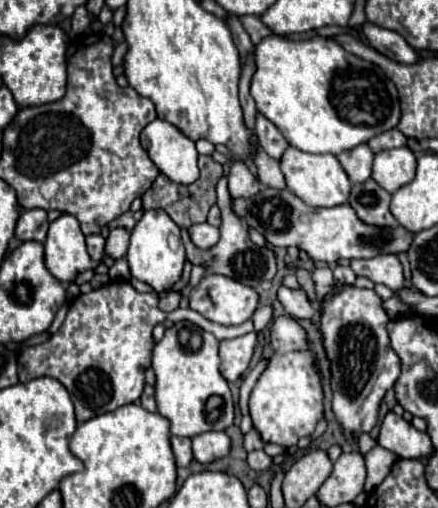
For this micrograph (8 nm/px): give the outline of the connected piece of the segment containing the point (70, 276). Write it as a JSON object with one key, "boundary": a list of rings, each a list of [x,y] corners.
{"boundary":[[[65,213],[53,221],[43,245],[47,269],[63,283],[71,283],[79,273],[97,267],[87,253],[85,237],[73,215]]]}

